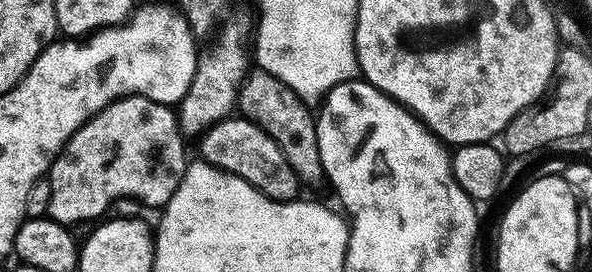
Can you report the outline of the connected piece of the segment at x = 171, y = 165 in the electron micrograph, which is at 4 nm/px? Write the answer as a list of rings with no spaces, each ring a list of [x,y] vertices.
[[[127,95],[125,99],[117,99],[83,123],[82,128],[55,157],[48,172],[52,189],[52,197],[48,201],[49,218],[67,225],[86,223],[89,219],[98,221],[113,208],[118,199],[133,199],[155,209],[165,207],[186,175],[188,158],[182,142],[184,136],[178,127],[178,116],[173,106],[157,103],[143,95]]]

